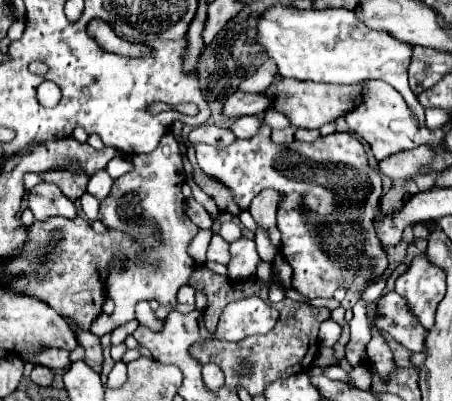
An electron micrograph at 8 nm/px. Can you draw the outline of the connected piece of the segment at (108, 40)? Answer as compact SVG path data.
M93 21L89 25L91 35L103 45L103 49L113 51L113 53L121 53L121 55L129 55L129 57L141 57L151 54L151 49L146 45L135 45L129 41L123 41L121 37L117 37L113 33L111 27L107 27L107 23L103 21Z

